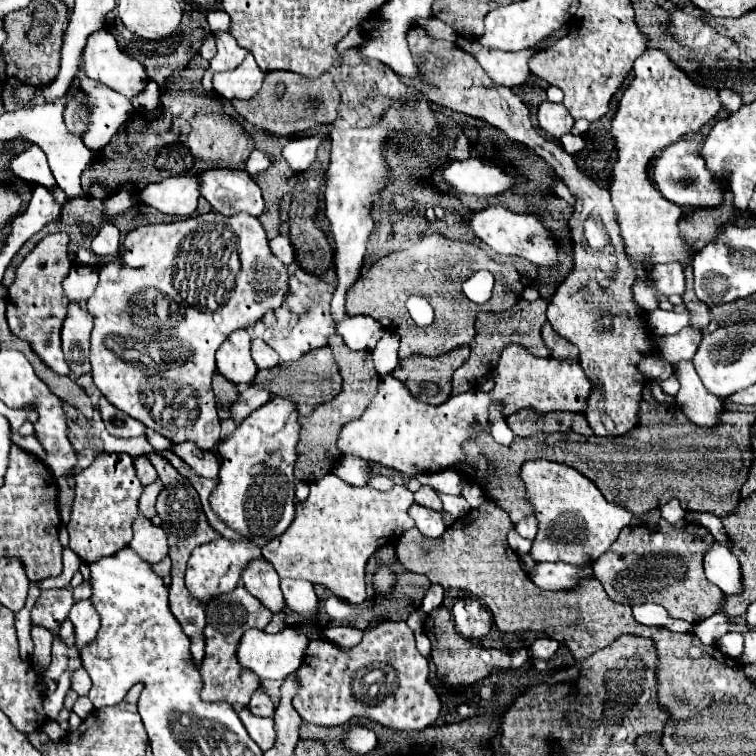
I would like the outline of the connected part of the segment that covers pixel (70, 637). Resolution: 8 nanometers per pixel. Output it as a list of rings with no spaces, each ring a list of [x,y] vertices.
[[[65,621],[59,627],[59,637],[63,639],[63,643],[67,643],[69,647],[75,643],[75,627],[71,627],[71,621]]]

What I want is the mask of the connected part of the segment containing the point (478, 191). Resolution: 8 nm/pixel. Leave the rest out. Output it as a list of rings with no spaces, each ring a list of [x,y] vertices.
[[[471,157],[465,161],[451,161],[443,171],[443,177],[455,187],[459,195],[467,197],[491,197],[511,191],[517,185],[517,179],[501,171],[497,165]]]

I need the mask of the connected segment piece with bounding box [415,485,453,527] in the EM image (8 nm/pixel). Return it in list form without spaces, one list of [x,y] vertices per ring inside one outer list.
[[[423,485],[423,487],[415,493],[415,501],[417,501],[419,505],[427,507],[427,509],[435,509],[435,511],[439,511],[439,513],[443,515],[443,519],[445,519],[447,527],[453,523],[453,517],[443,509],[443,503],[441,503],[441,499],[437,497],[435,489],[431,489],[431,487],[425,487],[425,485]]]

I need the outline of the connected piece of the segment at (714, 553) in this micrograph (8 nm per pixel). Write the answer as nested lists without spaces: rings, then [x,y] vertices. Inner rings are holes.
[[[713,543],[713,547],[704,556],[704,571],[707,579],[715,583],[725,595],[741,595],[743,593],[743,577],[737,557],[723,547],[721,543]],[[727,559],[727,561],[723,561]]]

